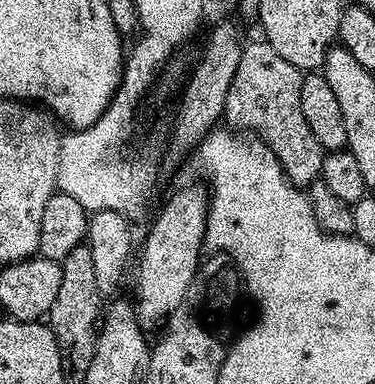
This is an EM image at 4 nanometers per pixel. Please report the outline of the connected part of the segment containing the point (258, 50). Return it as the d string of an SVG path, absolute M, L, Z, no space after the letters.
M246 42L241 48L239 69L235 69L231 89L227 89L223 119L230 128L266 143L293 186L305 189L320 176L326 152L315 141L303 117L303 105L299 105L302 78L299 68L291 65L291 61L283 61L269 43Z

